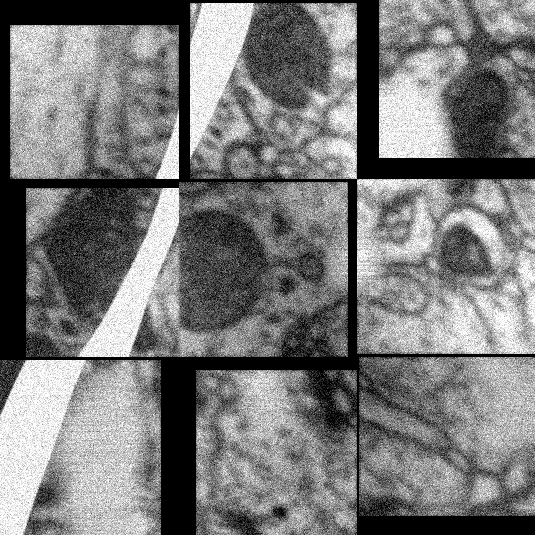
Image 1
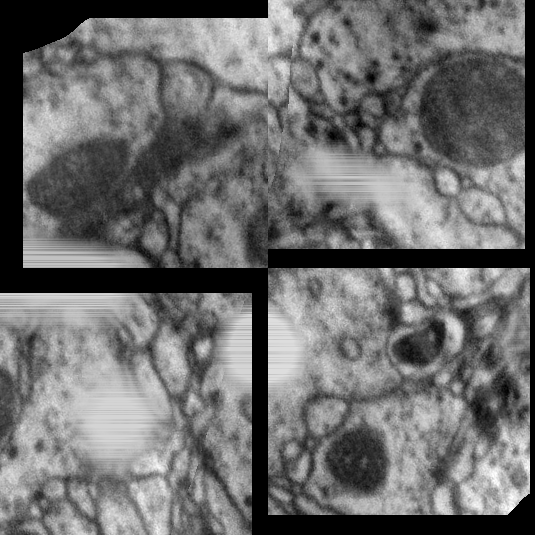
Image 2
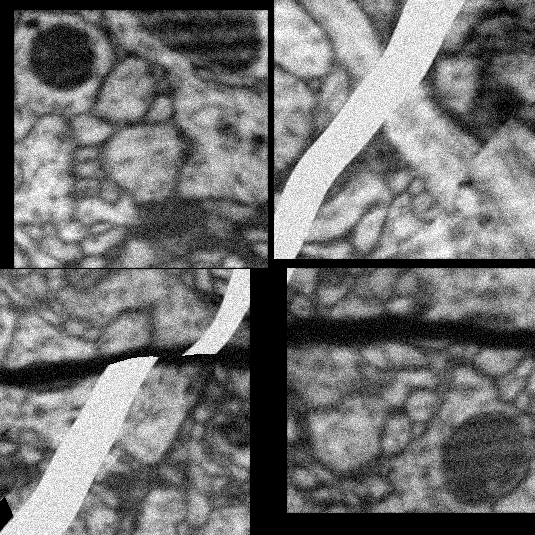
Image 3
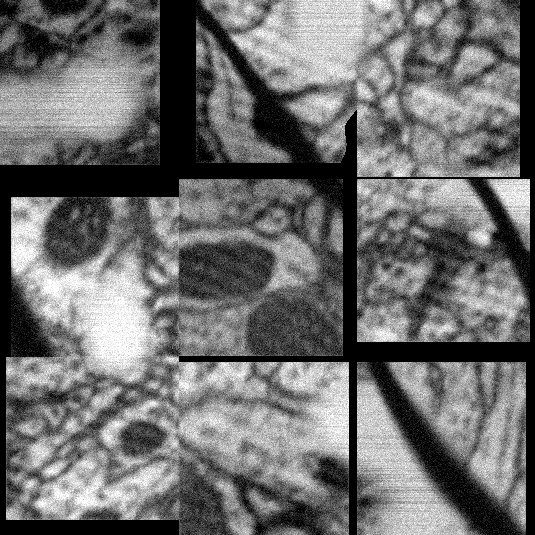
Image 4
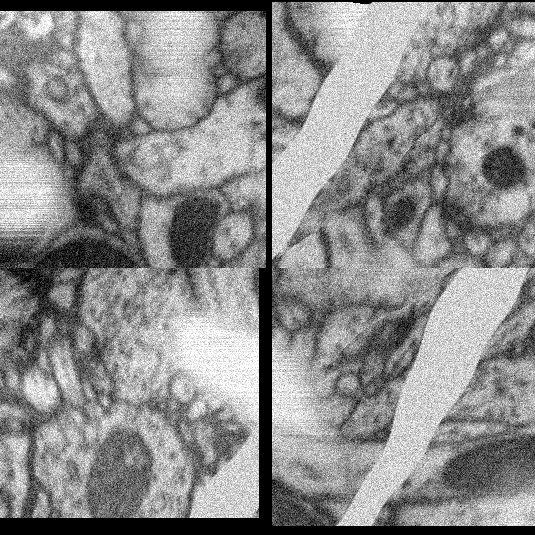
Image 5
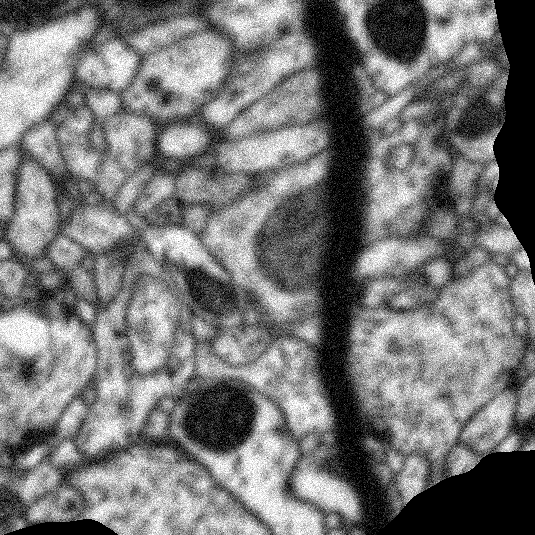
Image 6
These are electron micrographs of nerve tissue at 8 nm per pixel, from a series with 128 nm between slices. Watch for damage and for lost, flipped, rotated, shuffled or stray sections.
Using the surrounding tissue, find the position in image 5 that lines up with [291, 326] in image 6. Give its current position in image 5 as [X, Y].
[140, 401]

